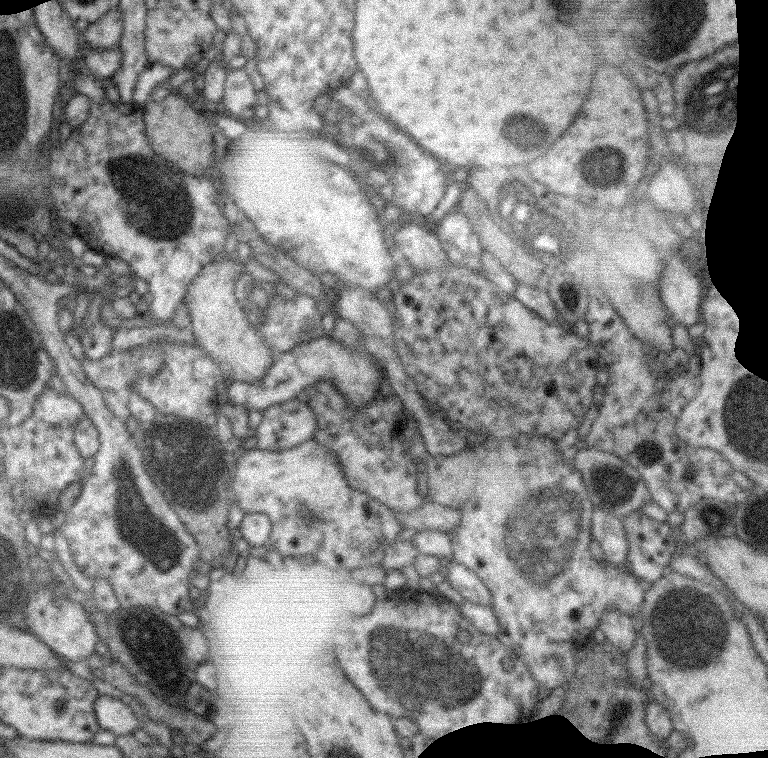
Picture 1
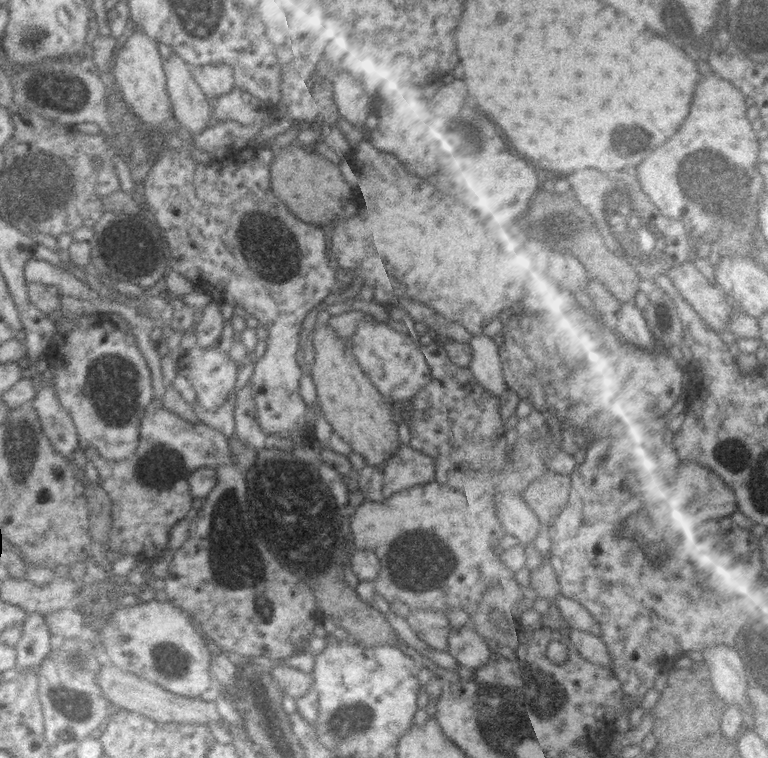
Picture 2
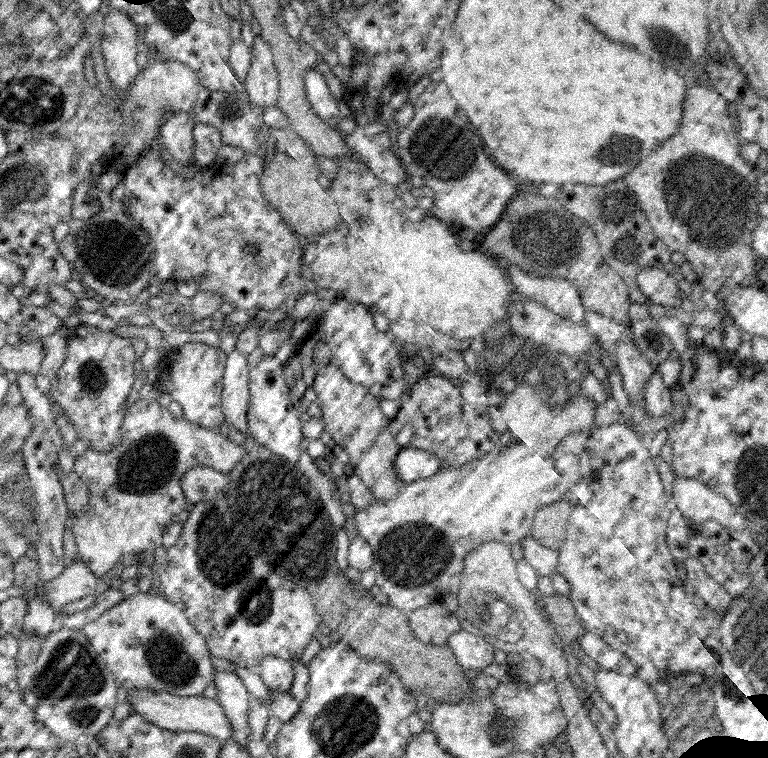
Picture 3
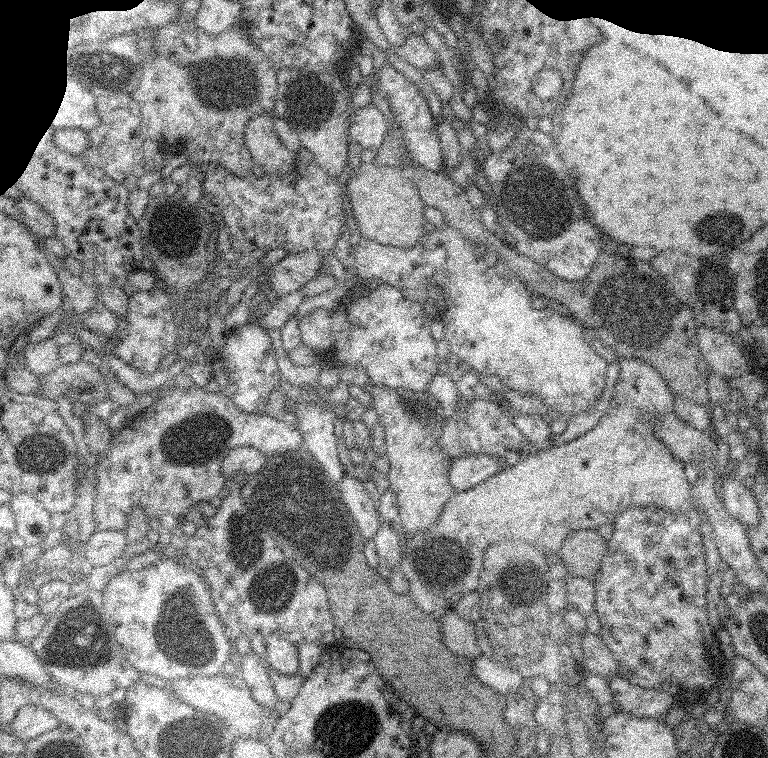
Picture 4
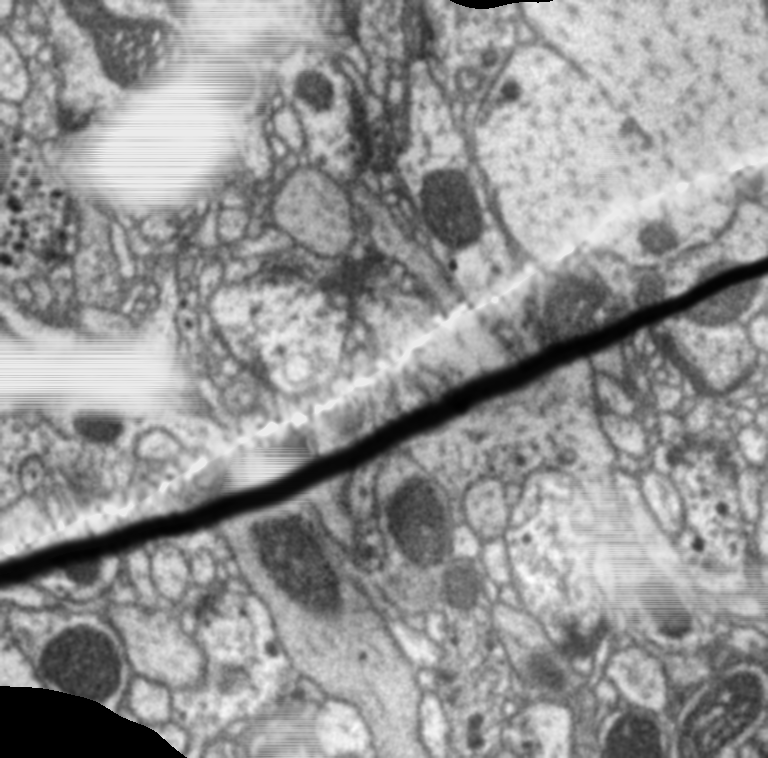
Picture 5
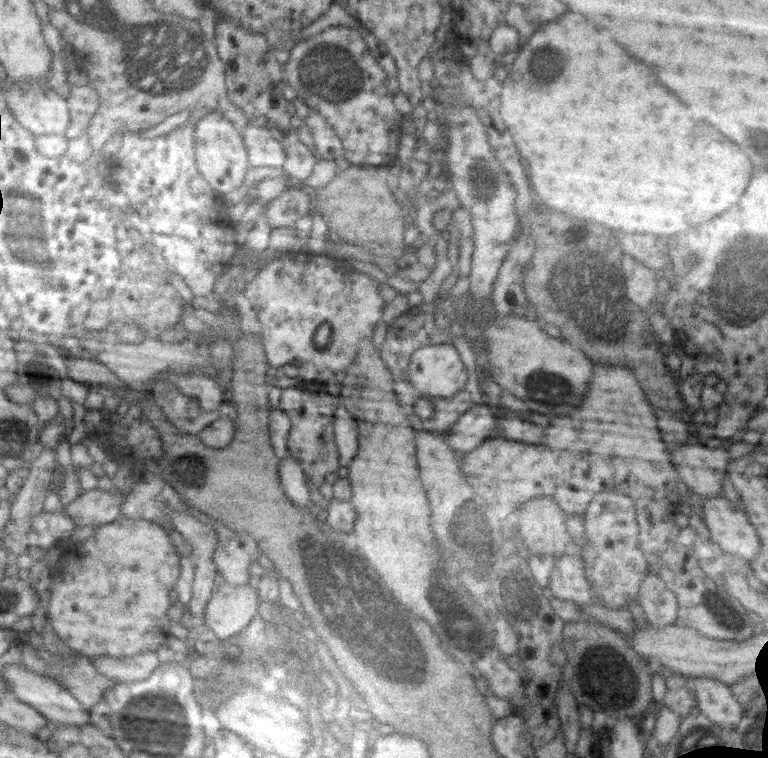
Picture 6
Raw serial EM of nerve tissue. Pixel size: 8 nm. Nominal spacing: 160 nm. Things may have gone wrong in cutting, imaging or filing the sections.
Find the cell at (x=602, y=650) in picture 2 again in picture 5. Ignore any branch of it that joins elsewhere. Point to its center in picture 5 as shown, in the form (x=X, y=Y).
(x=542, y=736)

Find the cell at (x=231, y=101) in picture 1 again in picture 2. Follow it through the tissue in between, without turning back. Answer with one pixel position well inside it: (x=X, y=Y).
(x=352, y=103)

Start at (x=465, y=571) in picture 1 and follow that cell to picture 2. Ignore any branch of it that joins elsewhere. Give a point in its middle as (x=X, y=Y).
(x=575, y=615)

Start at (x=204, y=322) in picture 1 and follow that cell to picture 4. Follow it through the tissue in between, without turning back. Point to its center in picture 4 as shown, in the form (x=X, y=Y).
(x=418, y=470)

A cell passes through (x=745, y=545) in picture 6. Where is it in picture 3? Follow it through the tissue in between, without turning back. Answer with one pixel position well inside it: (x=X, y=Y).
(x=658, y=400)

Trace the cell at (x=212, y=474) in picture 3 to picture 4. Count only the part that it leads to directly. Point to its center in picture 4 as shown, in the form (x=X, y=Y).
(x=240, y=466)

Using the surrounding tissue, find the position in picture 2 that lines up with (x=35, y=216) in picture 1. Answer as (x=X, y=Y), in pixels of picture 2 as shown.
(x=144, y=258)

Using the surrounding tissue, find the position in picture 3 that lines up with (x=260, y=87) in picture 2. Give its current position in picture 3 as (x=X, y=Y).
(x=232, y=90)

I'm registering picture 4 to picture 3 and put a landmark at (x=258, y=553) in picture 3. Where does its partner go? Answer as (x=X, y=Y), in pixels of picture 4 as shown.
(x=279, y=545)

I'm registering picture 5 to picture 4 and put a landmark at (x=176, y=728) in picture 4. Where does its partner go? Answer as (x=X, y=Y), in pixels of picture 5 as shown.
(x=58, y=646)

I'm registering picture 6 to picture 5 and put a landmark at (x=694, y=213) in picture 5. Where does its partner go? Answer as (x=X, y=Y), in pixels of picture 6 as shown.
(x=699, y=177)

